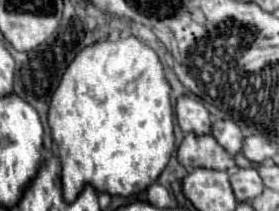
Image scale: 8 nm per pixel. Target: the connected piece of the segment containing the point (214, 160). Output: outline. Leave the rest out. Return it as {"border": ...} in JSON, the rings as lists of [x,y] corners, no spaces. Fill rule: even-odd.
{"border":[[[187,133],[177,149],[177,161],[187,171],[197,169],[197,167],[221,169],[221,171],[235,169],[231,155],[211,135]]]}

